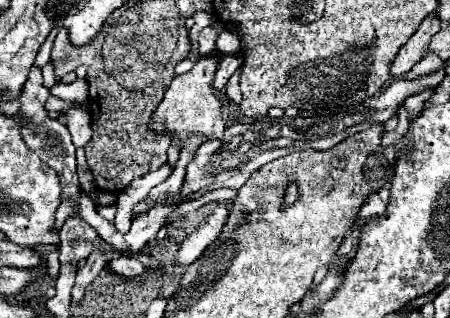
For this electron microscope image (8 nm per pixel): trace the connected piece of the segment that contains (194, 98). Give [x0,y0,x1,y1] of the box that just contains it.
[148,57,224,149]

